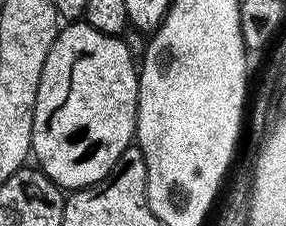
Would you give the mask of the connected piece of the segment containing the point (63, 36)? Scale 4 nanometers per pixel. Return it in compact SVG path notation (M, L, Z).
M69 21L58 30L55 41L51 45L51 53L47 53L47 61L43 65L43 77L39 77L39 93L35 97L35 113L33 114L33 150L32 158L37 159L36 166L44 173L44 175L56 183L62 189L80 189L89 187L92 183L98 183L103 177L107 177L107 173L115 165L115 161L119 161L119 153L123 153L123 149L127 149L134 142L137 134L137 102L139 101L139 67L133 63L133 55L129 52L129 47L125 44L124 38L108 35L107 33L99 33L99 29L95 29L90 23L84 21Z

